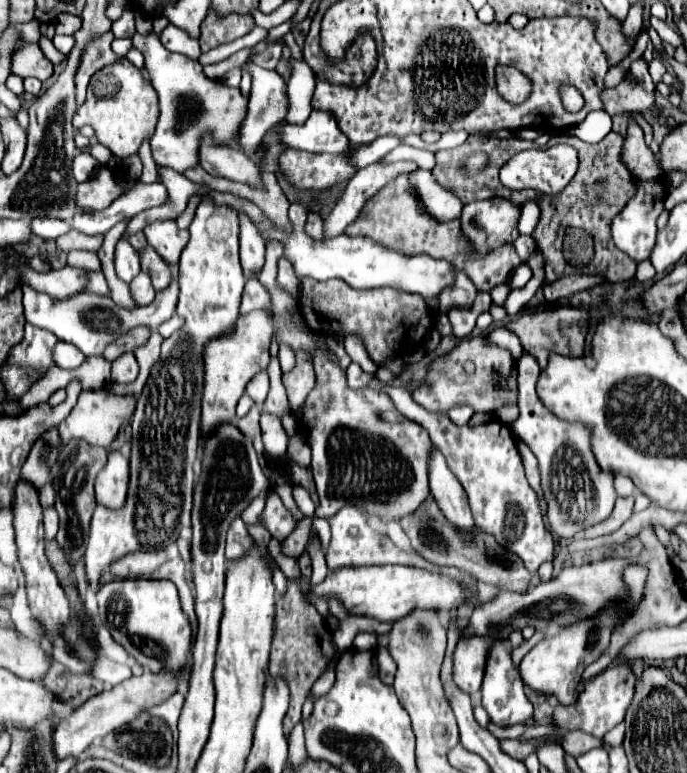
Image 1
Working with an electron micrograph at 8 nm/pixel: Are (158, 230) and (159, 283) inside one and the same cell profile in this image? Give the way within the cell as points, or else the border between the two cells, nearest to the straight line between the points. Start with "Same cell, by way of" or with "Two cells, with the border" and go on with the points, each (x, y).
Two cells, with the border (148, 244), (151, 245), (151, 247), (154, 247), (157, 250), (157, 253), (159, 253), (159, 255), (172, 268)

